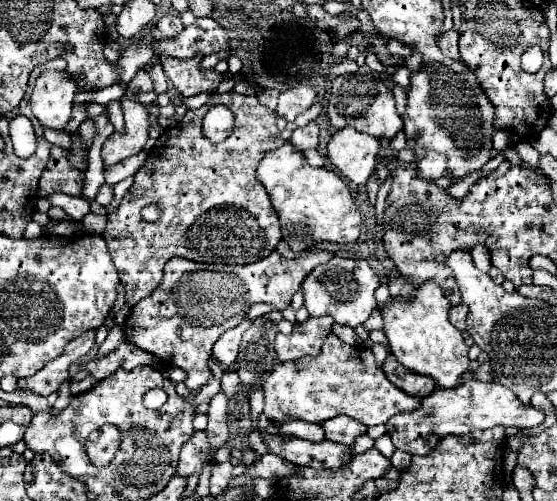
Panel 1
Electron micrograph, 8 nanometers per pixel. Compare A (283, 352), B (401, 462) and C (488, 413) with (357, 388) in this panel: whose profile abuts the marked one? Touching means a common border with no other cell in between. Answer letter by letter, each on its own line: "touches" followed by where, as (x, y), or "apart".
A: touches (306, 355)
B: apart
C: touches (403, 411)

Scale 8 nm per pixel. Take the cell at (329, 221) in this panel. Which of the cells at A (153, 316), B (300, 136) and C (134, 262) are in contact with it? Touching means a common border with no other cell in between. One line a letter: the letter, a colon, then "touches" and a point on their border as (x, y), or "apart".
A: touches (306, 251)
B: touches (295, 146)
C: touches (266, 191)

